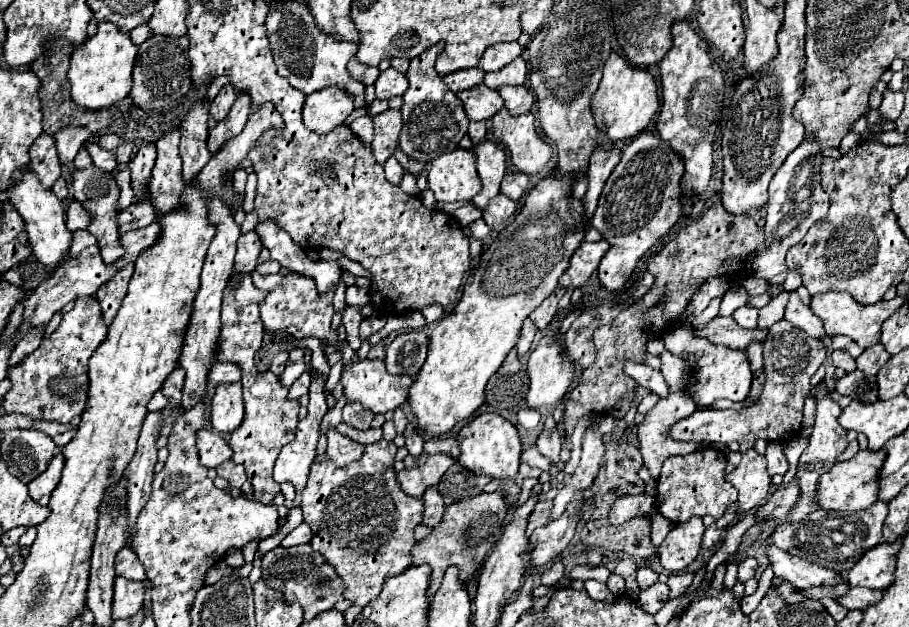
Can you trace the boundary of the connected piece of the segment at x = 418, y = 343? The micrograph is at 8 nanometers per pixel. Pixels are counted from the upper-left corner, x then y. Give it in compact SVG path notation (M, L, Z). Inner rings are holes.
M421 331L399 333L387 349L387 371L391 375L417 375L427 357L429 337Z

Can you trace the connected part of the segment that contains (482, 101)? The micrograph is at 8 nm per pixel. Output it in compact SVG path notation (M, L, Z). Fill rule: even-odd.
M483 83L469 91L461 91L457 97L463 101L465 113L471 121L491 119L503 107L503 99L499 97L499 93Z

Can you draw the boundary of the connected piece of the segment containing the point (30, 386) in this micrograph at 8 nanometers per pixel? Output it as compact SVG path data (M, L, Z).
M79 297L75 307L63 315L59 329L51 337L43 339L39 349L27 355L23 363L9 369L13 387L5 393L3 409L7 413L21 413L33 419L61 423L81 415L87 401L89 357L97 351L101 341L105 341L105 333L107 325L103 323L99 301L95 297Z

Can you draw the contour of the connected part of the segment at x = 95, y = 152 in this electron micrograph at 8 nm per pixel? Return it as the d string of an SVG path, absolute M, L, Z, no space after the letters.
M87 143L85 147L87 147L87 151L91 153L93 165L97 165L97 167L101 167L101 169L105 169L105 171L113 171L113 169L119 165L113 151L101 149L97 143Z

